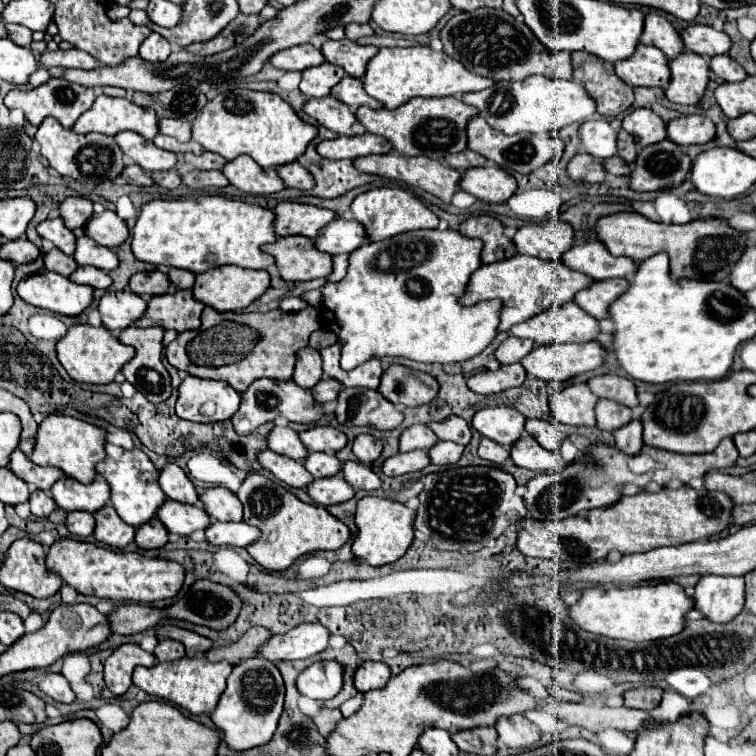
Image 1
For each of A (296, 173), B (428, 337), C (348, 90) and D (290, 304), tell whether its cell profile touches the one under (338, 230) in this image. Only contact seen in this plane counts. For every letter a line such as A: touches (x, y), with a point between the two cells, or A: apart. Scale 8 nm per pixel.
A: apart
B: touches (358, 246)
C: apart
D: apart

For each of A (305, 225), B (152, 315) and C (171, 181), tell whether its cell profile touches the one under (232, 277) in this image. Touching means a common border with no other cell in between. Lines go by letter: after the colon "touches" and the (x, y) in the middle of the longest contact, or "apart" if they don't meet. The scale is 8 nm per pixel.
A: apart
B: touches (195, 299)
C: apart

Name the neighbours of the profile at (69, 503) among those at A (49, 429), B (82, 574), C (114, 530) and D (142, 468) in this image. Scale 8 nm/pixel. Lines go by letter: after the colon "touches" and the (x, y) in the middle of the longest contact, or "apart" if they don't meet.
A: touches (78, 480)
B: apart
C: touches (101, 507)
D: touches (106, 485)

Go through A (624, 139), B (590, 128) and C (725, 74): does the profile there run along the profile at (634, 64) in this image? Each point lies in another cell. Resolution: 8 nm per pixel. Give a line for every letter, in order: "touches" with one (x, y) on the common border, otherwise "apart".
A: apart
B: apart
C: apart

